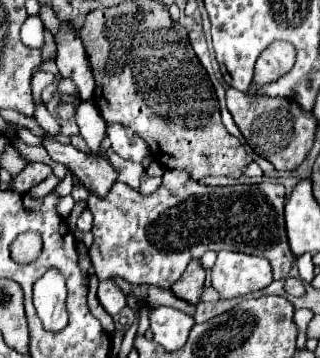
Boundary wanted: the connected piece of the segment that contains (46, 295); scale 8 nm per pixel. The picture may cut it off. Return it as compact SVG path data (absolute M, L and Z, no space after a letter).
M49 269L33 285L33 303L43 321L43 327L49 331L61 331L67 325L67 287L65 277L57 269Z

